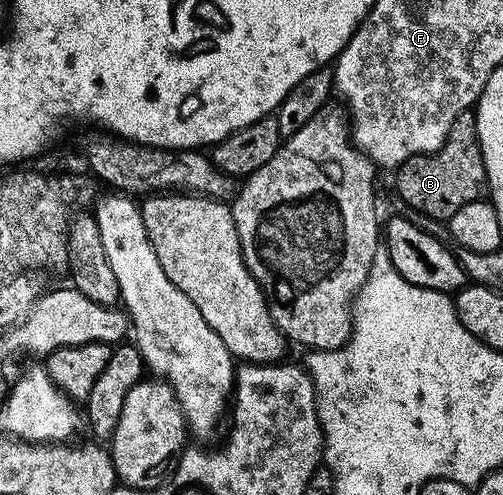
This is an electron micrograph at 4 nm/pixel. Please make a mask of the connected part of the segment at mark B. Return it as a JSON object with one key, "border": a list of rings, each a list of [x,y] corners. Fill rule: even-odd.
{"border":[[[473,112],[461,113],[452,123],[452,131],[448,139],[435,151],[435,153],[422,153],[419,157],[409,157],[403,165],[396,170],[398,176],[398,197],[410,209],[415,209],[415,214],[431,217],[439,223],[449,222],[460,207],[473,201],[481,201],[487,196],[486,168],[484,167],[484,155],[478,142],[478,118]]]}

